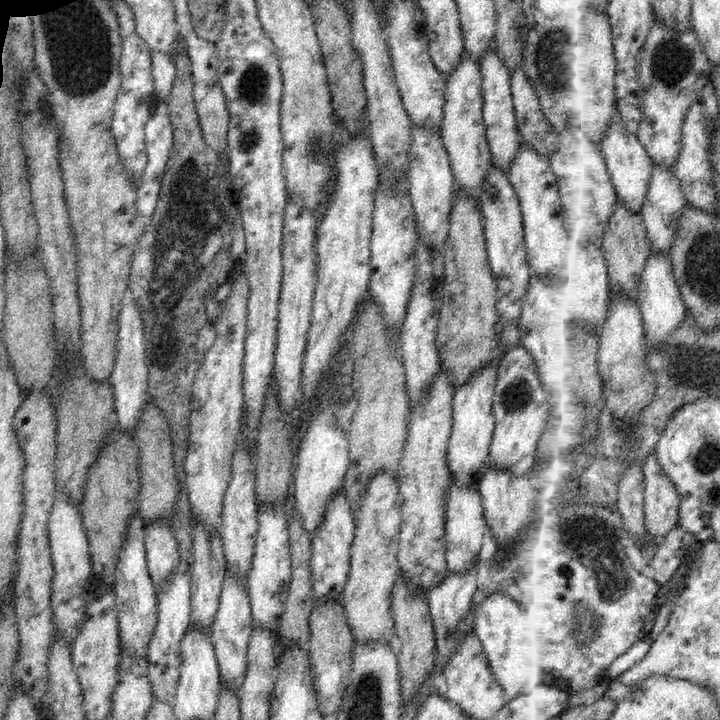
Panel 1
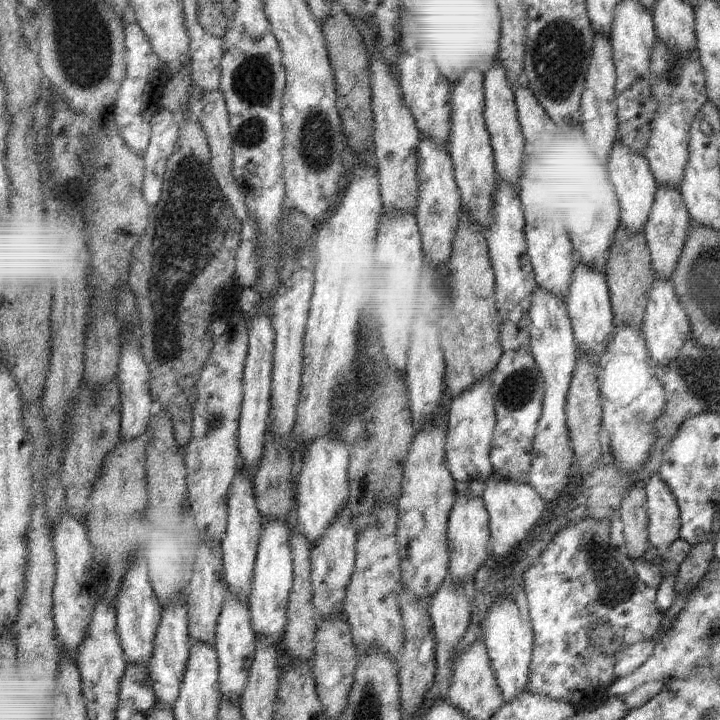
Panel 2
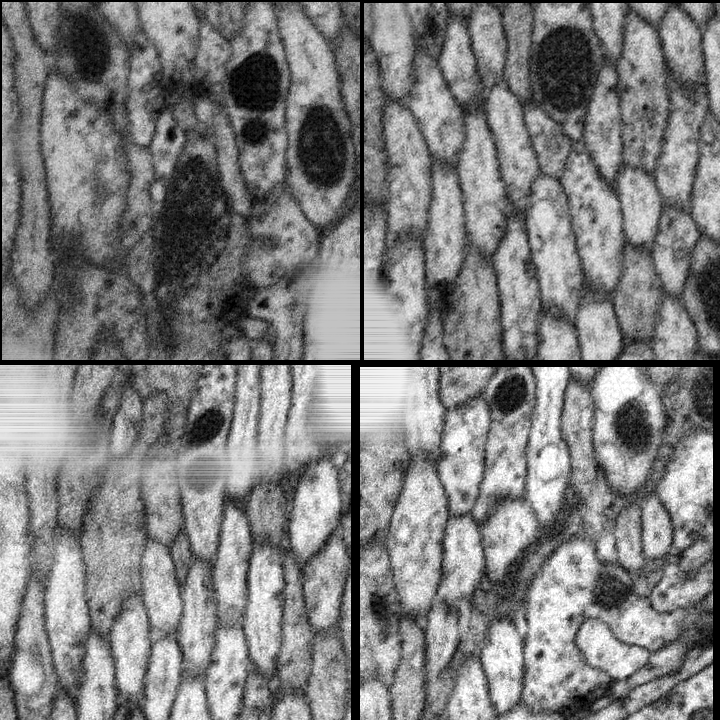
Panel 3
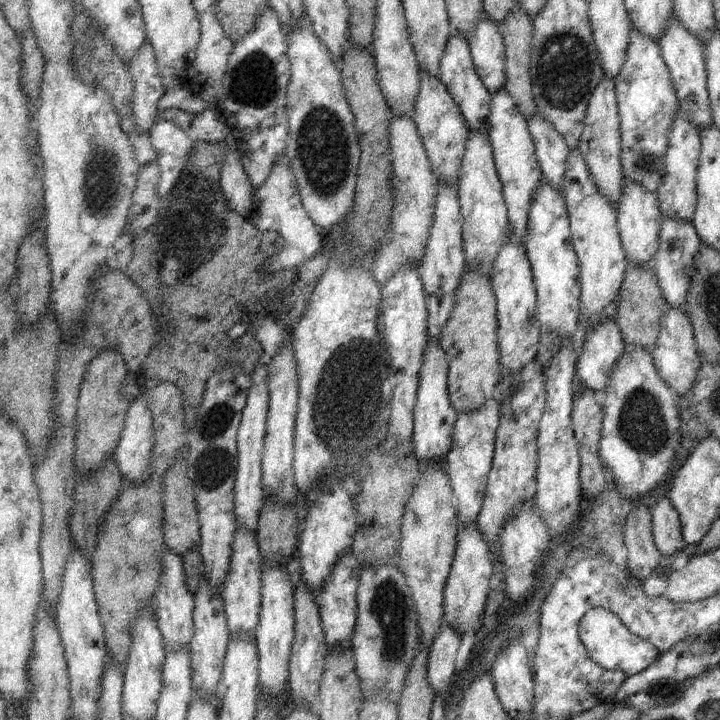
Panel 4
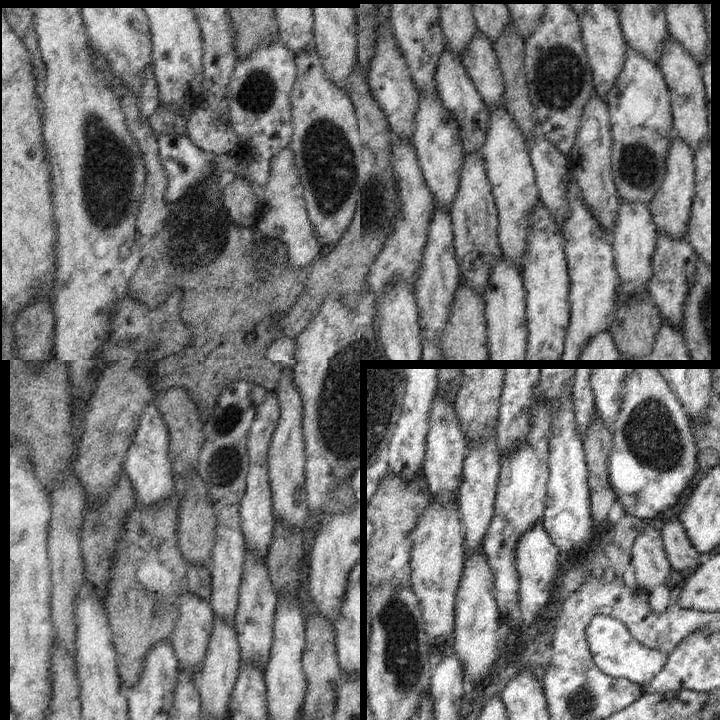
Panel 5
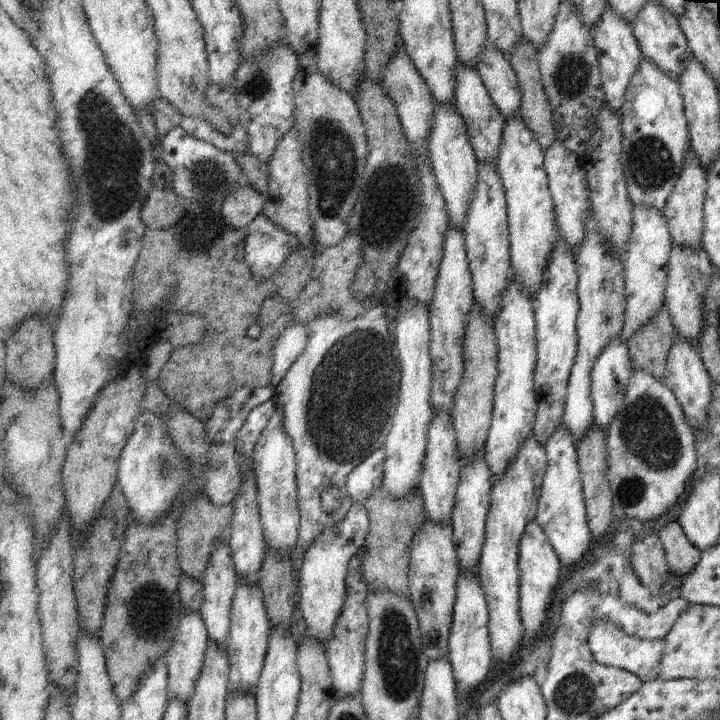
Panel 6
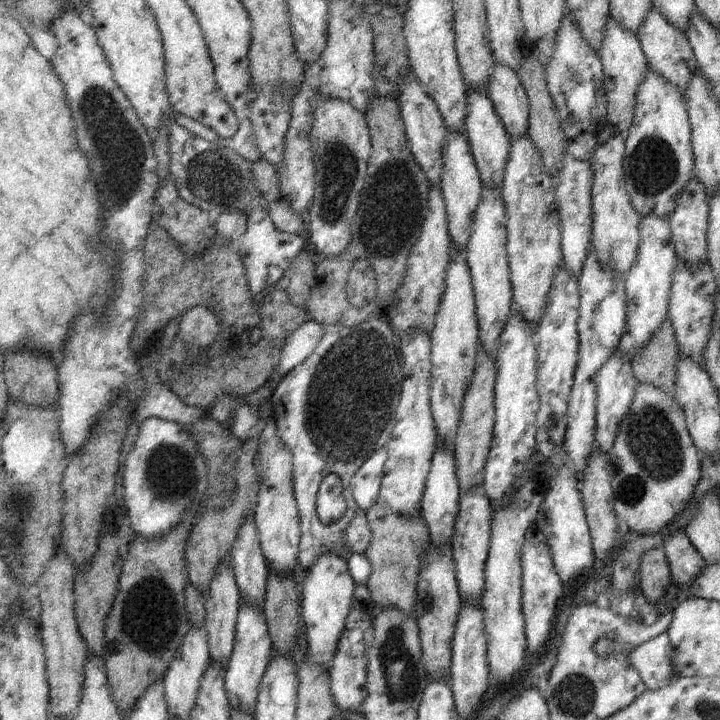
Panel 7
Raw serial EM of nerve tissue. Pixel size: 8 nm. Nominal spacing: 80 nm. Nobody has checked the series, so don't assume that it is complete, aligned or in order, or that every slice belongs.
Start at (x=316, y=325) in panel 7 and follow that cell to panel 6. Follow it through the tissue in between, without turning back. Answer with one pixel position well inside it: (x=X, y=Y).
(x=290, y=348)

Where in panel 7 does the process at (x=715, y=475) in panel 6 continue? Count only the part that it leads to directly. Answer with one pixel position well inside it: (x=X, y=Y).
(x=707, y=532)

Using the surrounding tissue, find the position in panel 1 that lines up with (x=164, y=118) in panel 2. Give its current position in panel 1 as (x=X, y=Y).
(x=164, y=124)

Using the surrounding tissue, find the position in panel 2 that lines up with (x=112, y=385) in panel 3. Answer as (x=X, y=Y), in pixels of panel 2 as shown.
(x=121, y=380)

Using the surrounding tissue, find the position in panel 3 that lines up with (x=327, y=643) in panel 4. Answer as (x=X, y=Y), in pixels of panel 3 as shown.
(x=318, y=648)

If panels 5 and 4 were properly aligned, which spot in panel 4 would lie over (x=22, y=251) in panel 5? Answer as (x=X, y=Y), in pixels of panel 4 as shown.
(x=21, y=243)

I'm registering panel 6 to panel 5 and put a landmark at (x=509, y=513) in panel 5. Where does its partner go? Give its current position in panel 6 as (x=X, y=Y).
(x=502, y=505)

